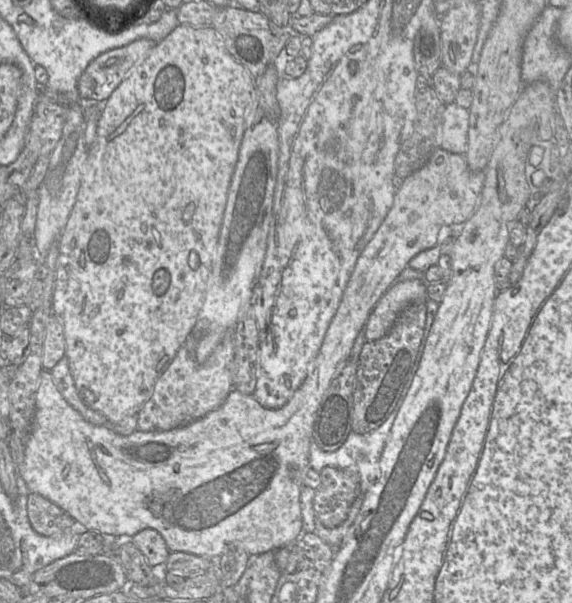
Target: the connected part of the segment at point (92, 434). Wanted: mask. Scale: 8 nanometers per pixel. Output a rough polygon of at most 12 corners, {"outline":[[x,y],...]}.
{"outline":[[439,148],[356,262],[279,409],[85,420],[43,369],[18,470],[82,528],[251,556],[304,532],[316,414],[372,310],[485,171]]}

